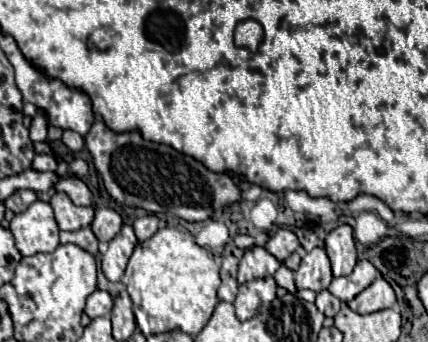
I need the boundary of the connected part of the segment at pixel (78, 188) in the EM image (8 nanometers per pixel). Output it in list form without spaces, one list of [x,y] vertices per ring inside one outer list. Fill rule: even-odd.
[[[78,177],[60,179],[60,181],[54,185],[54,189],[66,193],[66,195],[72,199],[72,203],[76,203],[76,205],[94,205],[94,203],[92,203],[92,193],[90,193],[90,189],[88,189]]]

